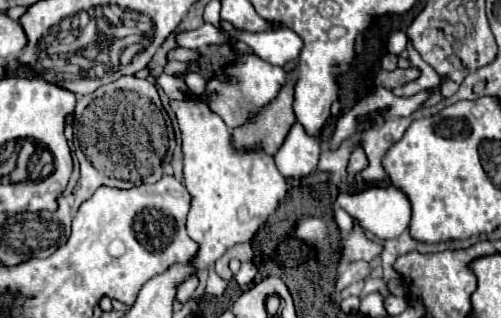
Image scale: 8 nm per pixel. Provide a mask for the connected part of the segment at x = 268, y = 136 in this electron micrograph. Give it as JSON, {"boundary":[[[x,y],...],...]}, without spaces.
{"boundary":[[[285,83],[277,97],[269,101],[251,121],[233,129],[233,139],[237,139],[241,147],[249,147],[249,143],[265,139],[265,151],[275,155],[293,123],[293,83]]]}

